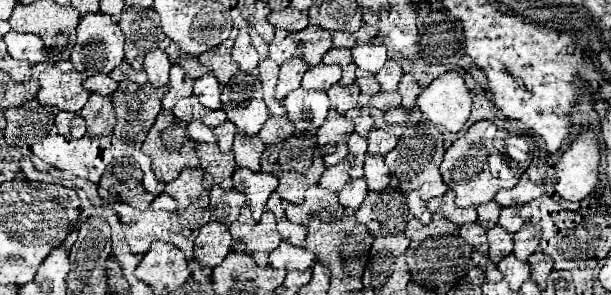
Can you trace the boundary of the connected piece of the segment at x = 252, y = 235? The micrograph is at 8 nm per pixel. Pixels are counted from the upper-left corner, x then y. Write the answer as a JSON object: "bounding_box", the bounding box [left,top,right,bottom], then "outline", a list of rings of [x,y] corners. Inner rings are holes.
{"bounding_box":[229,206,281,266],"outline":[[[249,206],[241,208],[241,214],[235,224],[229,228],[233,236],[233,250],[249,254],[259,266],[269,264],[269,254],[281,242],[281,236],[275,228],[275,214],[265,212],[259,222],[253,220]]]}

